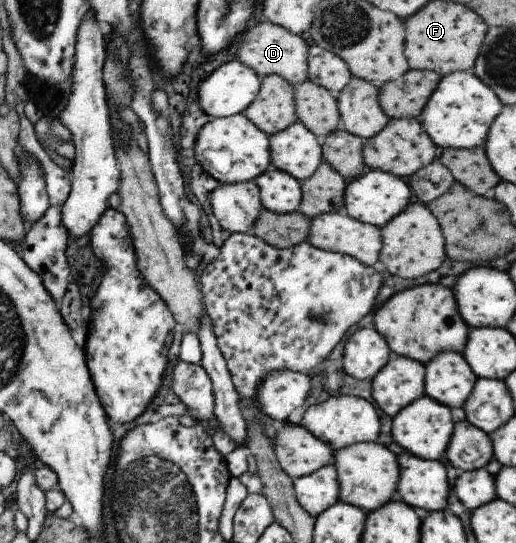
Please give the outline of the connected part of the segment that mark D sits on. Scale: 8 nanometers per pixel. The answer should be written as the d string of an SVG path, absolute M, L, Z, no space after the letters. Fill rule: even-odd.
M271 21L249 26L243 34L241 46L236 51L235 60L256 70L262 78L269 75L283 75L294 87L309 80L308 52L311 43L301 36L293 34L284 26L273 24Z

